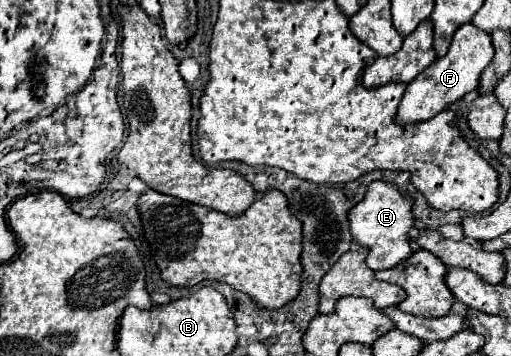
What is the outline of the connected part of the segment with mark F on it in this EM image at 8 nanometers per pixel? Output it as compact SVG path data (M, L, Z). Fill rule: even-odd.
M465 23L459 27L453 35L451 47L445 57L435 59L425 71L421 71L405 89L399 109L397 109L397 119L399 123L419 123L435 117L441 113L447 105L453 101L461 99L469 91L473 91L479 85L481 71L491 63L493 59L493 47L491 47L491 37L485 31L479 31L473 23Z

